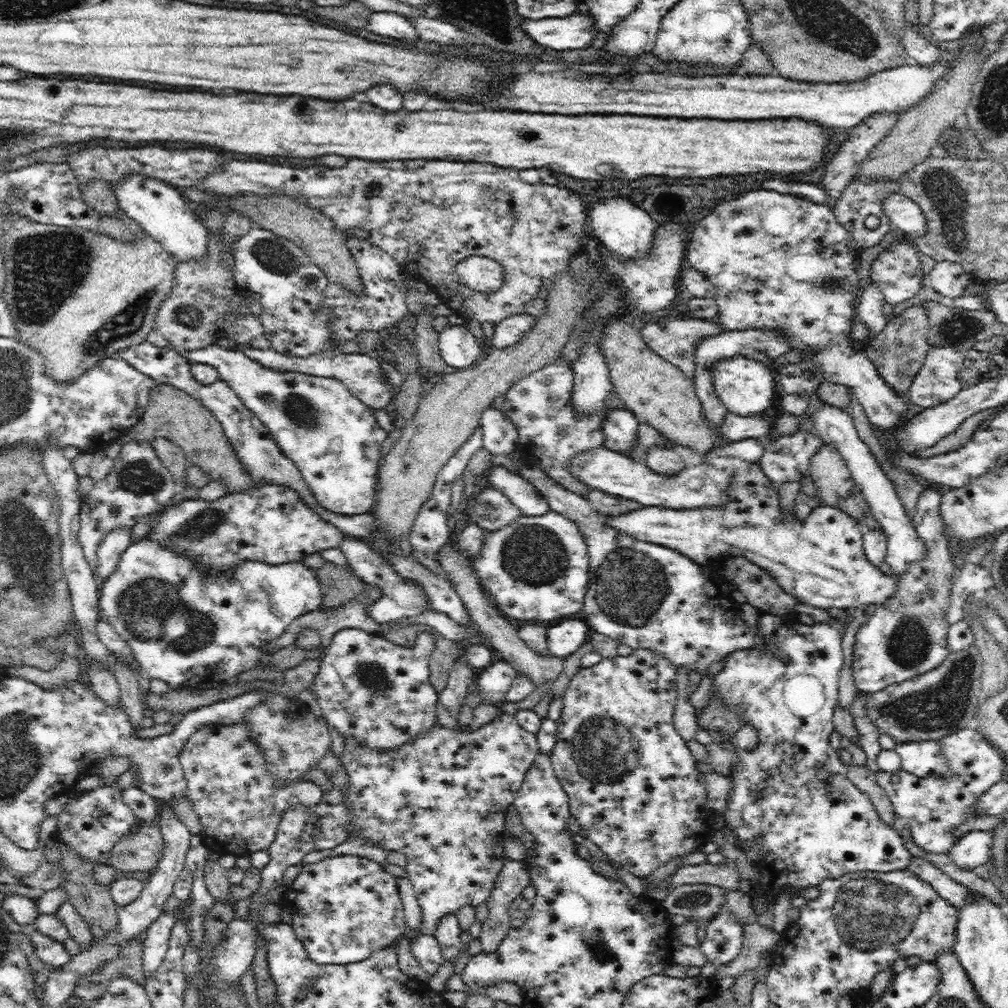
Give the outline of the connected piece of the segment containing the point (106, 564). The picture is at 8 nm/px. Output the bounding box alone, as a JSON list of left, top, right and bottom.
[94,527,132,584]

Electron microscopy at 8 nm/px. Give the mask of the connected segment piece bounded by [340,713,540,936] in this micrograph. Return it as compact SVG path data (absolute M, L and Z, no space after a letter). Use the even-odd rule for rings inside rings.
M502 713L491 721L489 724L483 725L476 731L466 730L466 726L462 726L458 730L448 730L437 724L426 735L417 736L416 739L404 744L401 748L391 749L390 751L374 751L374 749L366 749L362 745L358 745L354 739L345 739L344 756L340 759L341 766L348 774L350 785L343 791L344 801L350 805L350 819L352 822L348 824L348 837L352 833L360 834L364 839L370 839L370 843L388 851L402 852L408 860L405 867L408 878L413 884L413 889L422 909L422 924L418 928L419 934L434 935L438 926L438 922L446 916L446 914L456 914L460 908L466 905L477 907L486 902L491 895L495 885L495 880L502 870L504 862L507 860L505 853L506 831L505 818L508 812L508 806L513 804L513 800L526 779L527 772L534 765L536 756L540 753L540 746L537 742L537 736L520 727L514 715Z

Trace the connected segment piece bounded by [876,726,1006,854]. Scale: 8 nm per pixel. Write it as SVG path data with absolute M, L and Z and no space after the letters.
M974 726L958 730L952 735L945 736L940 741L942 755L946 757L952 778L933 778L932 776L918 777L901 766L896 772L884 772L879 770L877 774L878 785L886 792L886 795L894 805L895 814L905 819L911 830L911 837L920 849L933 854L948 854L955 846L952 828L960 826L962 822L976 817L974 802L982 797L991 787L1005 778L1006 764L999 750L995 748Z

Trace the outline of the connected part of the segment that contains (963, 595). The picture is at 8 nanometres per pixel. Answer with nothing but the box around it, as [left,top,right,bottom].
[945,560,992,625]

